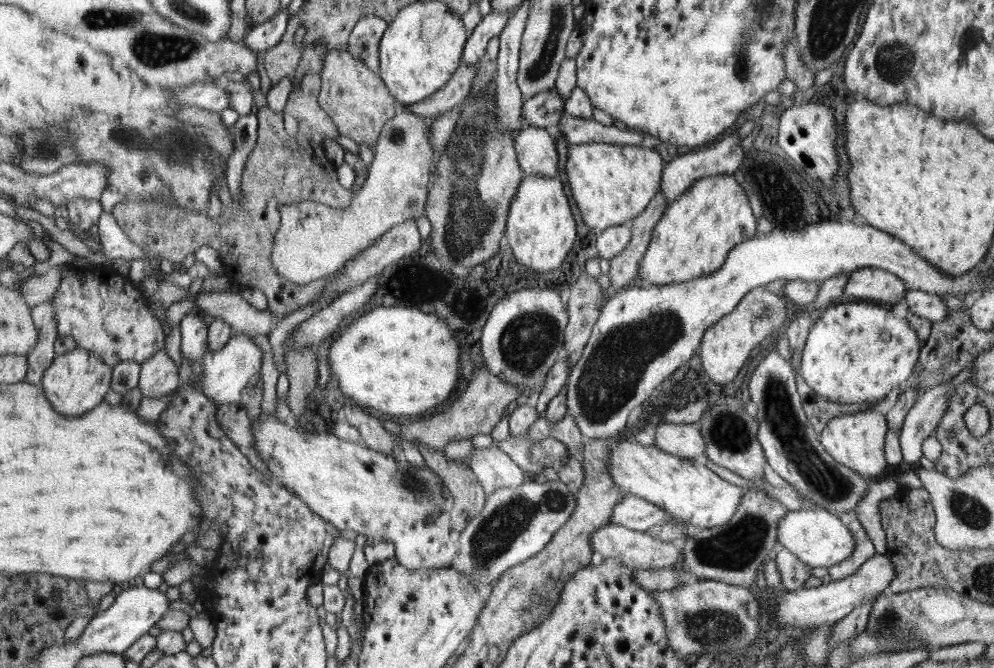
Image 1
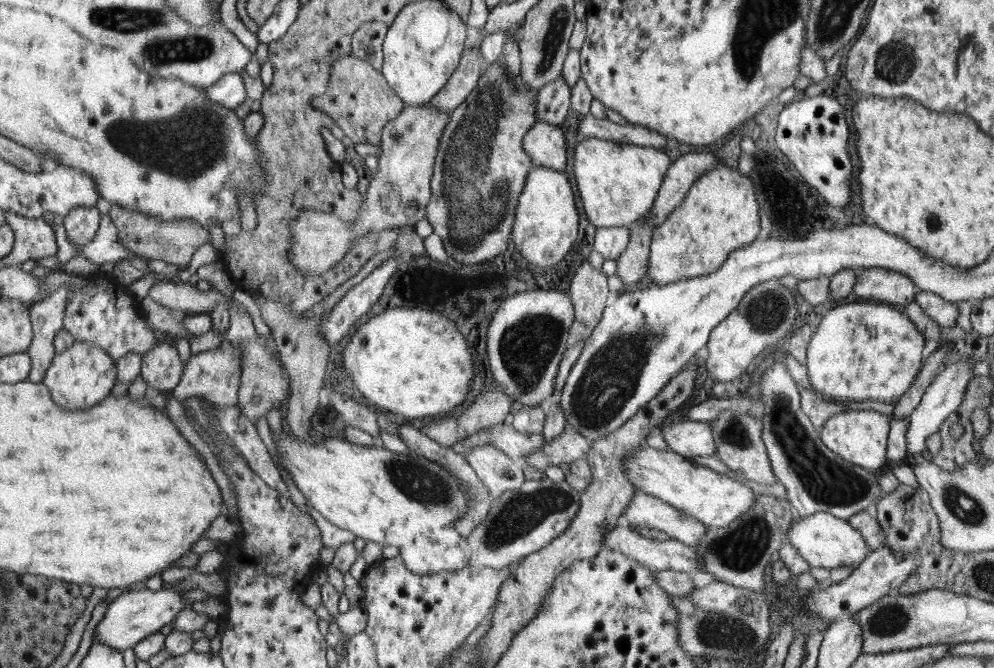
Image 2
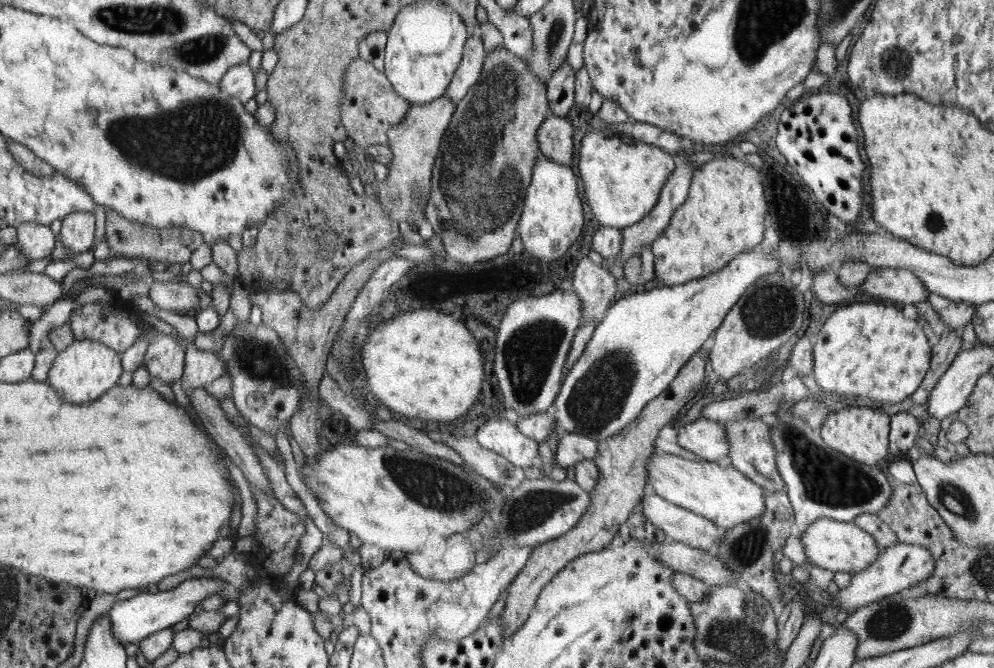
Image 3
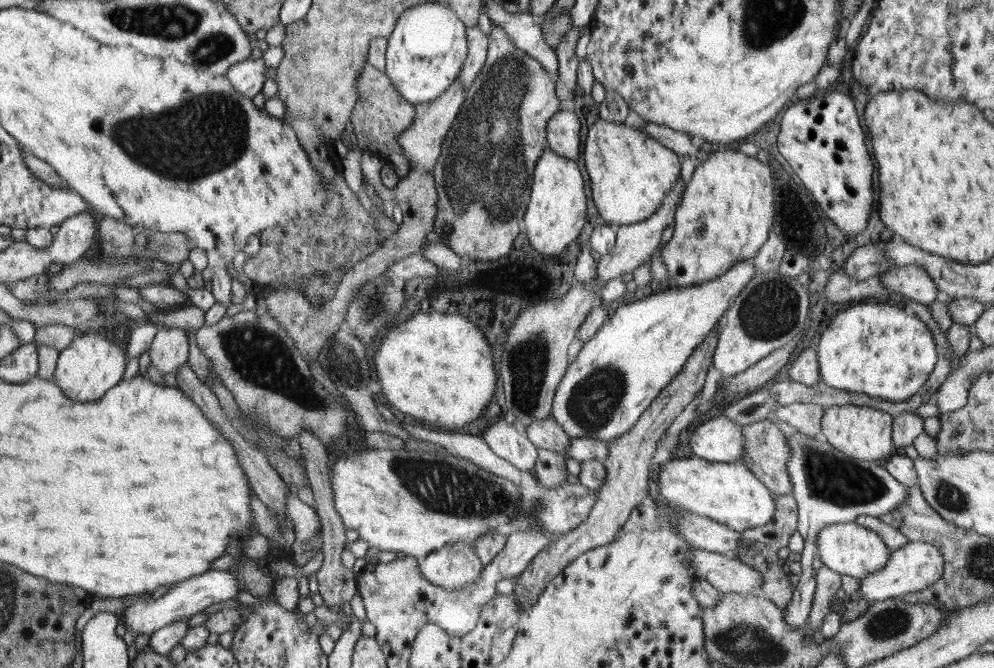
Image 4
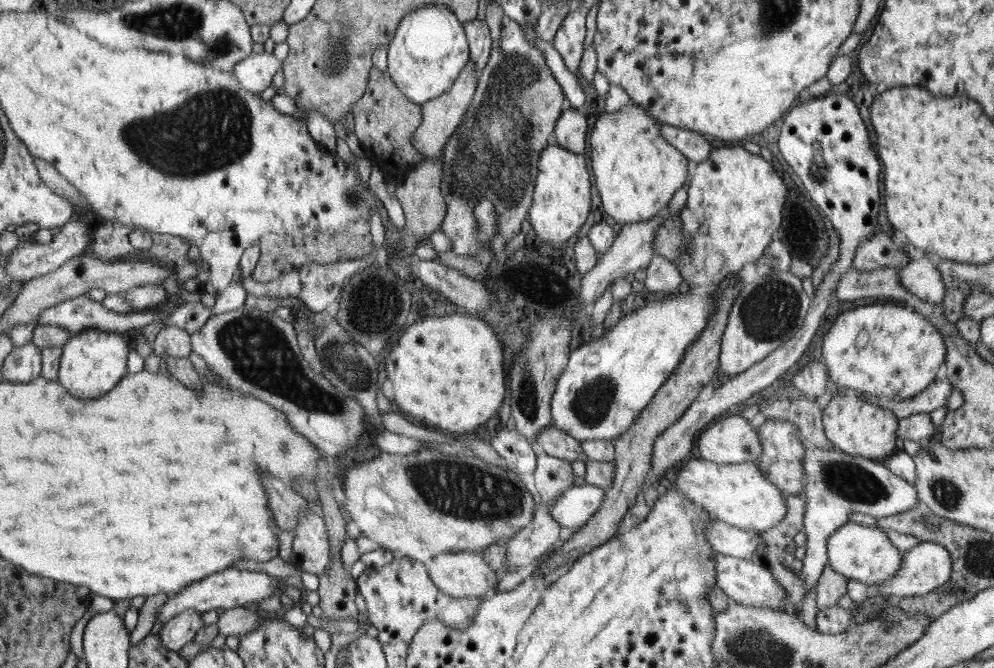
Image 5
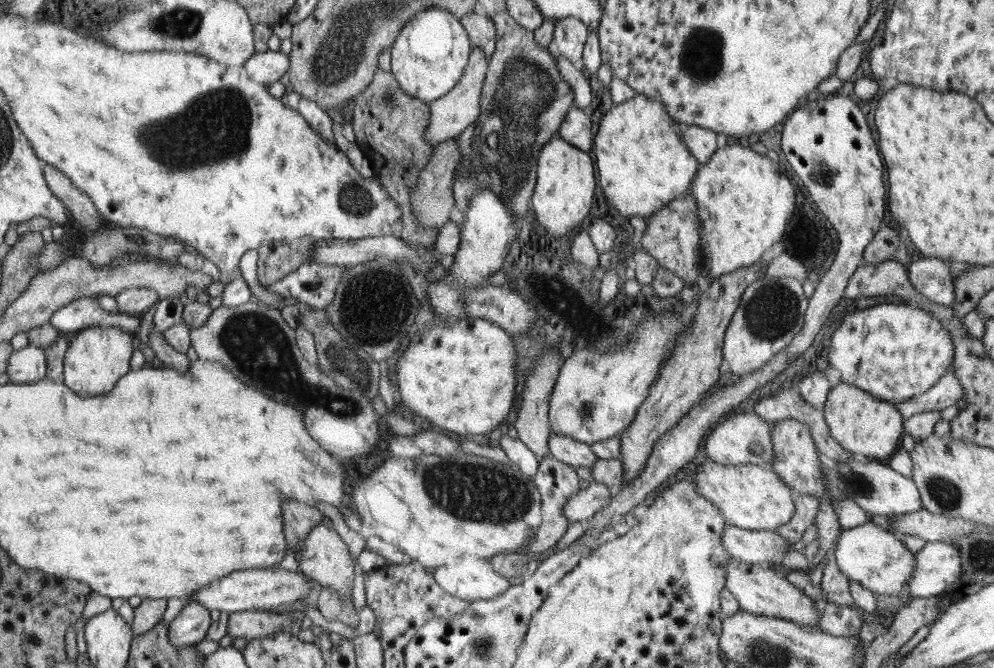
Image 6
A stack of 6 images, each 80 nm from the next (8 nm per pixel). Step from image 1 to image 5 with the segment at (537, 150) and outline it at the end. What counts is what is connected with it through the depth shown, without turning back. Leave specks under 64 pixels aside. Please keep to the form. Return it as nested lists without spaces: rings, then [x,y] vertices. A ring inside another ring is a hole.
[[[634,102],[614,113],[605,112],[597,117],[590,134],[586,131],[586,120],[586,115],[578,109],[571,106],[565,107],[562,116],[556,121],[553,141],[564,150],[590,156],[592,174],[596,176],[596,187],[604,214],[608,214],[617,223],[626,225],[650,221],[663,210],[667,210],[668,203],[674,198],[674,192],[678,192],[684,186],[693,164],[684,157],[682,152],[678,152],[670,142],[662,138],[661,123]]]

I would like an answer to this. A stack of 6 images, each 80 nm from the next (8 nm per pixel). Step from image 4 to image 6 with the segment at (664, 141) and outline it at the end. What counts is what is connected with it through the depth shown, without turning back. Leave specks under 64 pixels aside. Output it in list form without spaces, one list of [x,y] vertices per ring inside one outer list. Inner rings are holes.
[[[696,125],[680,126],[684,146],[690,150],[690,154],[703,165],[718,151],[718,133],[710,129],[700,128]]]

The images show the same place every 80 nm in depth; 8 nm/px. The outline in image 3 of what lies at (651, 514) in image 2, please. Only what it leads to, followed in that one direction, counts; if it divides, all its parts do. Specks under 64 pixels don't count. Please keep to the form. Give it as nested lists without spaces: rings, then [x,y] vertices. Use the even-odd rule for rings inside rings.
[[[656,493],[644,495],[641,502],[644,504],[643,512],[647,522],[664,530],[667,540],[709,552],[723,542],[725,531],[716,523],[673,505]]]

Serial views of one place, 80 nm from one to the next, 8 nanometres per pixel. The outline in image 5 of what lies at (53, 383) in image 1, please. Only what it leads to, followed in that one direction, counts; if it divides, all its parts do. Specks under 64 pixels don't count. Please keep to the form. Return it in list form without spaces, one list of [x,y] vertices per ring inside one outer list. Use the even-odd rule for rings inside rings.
[[[88,330],[75,333],[63,346],[58,373],[59,383],[79,399],[97,399],[114,389],[126,374],[130,342],[113,331]]]

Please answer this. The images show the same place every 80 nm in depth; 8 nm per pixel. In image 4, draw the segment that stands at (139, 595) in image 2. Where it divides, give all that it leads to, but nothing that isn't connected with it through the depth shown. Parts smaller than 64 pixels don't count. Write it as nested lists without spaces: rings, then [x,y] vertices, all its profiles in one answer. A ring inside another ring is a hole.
[[[211,570],[199,576],[192,576],[188,580],[179,582],[176,586],[170,587],[168,592],[158,600],[151,597],[148,599],[142,597],[134,603],[130,601],[125,608],[125,616],[120,616],[120,622],[123,619],[126,631],[131,631],[134,637],[143,634],[150,635],[160,628],[172,624],[172,622],[180,622],[180,620],[188,619],[198,612],[216,609],[221,602],[235,599],[241,590],[246,591],[247,586],[242,579],[237,577],[237,574],[225,570]]]

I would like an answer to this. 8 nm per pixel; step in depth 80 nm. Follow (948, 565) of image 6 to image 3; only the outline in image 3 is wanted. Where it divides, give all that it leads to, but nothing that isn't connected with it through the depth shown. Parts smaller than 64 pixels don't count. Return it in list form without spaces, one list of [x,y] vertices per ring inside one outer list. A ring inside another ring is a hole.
[[[898,543],[888,548],[882,548],[877,559],[866,569],[856,572],[848,586],[840,588],[838,594],[833,597],[838,602],[838,608],[843,608],[843,612],[852,609],[856,610],[871,602],[878,602],[881,598],[886,598],[903,590],[917,586],[917,582],[922,582],[930,577],[935,569],[935,560],[930,549],[925,549],[920,545],[909,545]]]

